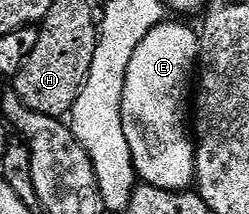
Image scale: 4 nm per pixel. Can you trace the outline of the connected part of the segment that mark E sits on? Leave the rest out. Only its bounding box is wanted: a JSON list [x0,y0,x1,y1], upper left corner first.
[120,19,200,191]

